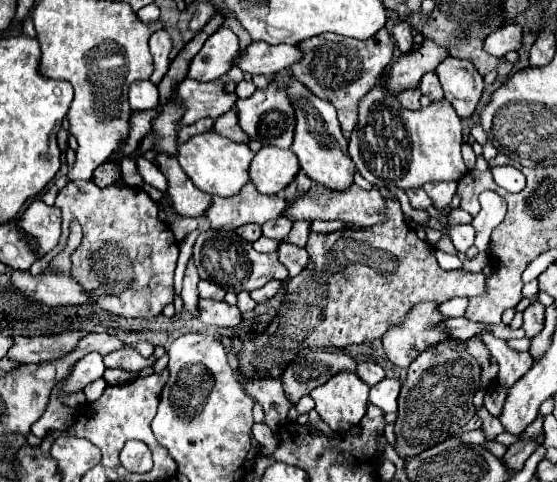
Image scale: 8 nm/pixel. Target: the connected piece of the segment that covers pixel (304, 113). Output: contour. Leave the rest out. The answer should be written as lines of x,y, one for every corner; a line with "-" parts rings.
278,73
276,79
288,81
290,85
290,97
292,97
292,105
296,109
296,133
294,133
294,143
292,143
292,151
296,153
302,171
316,183
322,185
326,189
332,191
344,191
352,185
352,177
356,173
356,167
352,163
352,159
348,157
348,141
342,135
338,117
336,117
336,109
332,109
332,105
328,105
328,101
318,99
316,95
308,93
308,89
304,89
304,85
300,85
296,79
288,79
286,73

